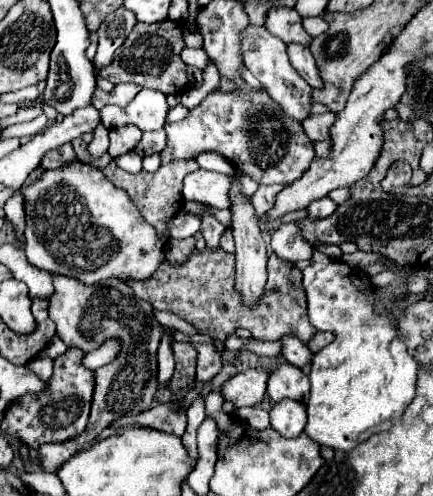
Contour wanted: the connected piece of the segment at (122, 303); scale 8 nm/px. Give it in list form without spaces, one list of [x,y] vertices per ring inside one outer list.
[[[69,276],[53,278],[55,292],[53,296],[49,296],[49,318],[55,322],[57,334],[63,338],[63,342],[67,346],[77,346],[89,352],[97,348],[105,338],[119,336],[123,340],[123,348],[119,358],[95,372],[95,392],[87,432],[65,442],[43,444],[39,448],[41,464],[47,472],[55,472],[61,462],[69,460],[79,448],[101,434],[101,430],[105,430],[109,422],[125,414],[141,414],[149,410],[151,400],[157,392],[157,348],[163,336],[161,326],[153,320],[151,304],[135,298],[131,288],[117,290],[117,282],[119,280],[111,280],[103,286],[87,286]]]

